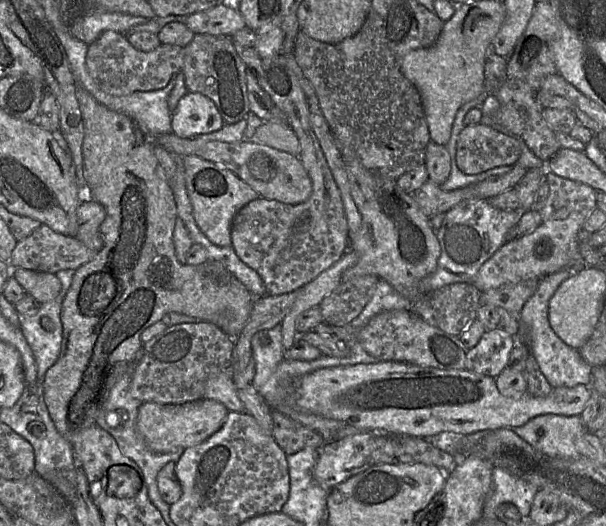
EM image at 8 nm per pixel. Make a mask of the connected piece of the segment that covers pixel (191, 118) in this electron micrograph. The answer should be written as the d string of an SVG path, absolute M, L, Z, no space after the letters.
M187 92L171 114L172 132L181 138L212 133L224 124L215 103L195 92Z

